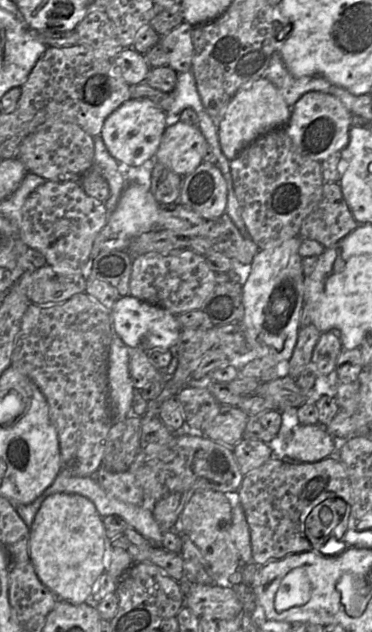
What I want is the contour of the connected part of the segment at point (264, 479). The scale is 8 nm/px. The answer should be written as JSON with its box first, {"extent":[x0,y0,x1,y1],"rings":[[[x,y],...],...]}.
{"extent":[238,454,351,567],"rings":[[[275,454],[267,462],[265,462],[261,466],[251,470],[244,476],[243,481],[240,485],[240,488],[238,490],[238,496],[239,496],[239,501],[245,512],[246,519],[247,519],[249,529],[250,529],[252,558],[253,558],[253,561],[259,567],[265,565],[269,561],[281,559],[281,558],[284,558],[285,556],[288,556],[291,554],[314,550],[314,548],[312,547],[312,544],[309,542],[309,540],[307,539],[307,537],[305,535],[304,520],[307,517],[307,515],[310,513],[310,511],[319,503],[321,503],[327,499],[330,499],[330,498],[341,498],[347,504],[345,515],[343,518],[347,518],[347,521],[349,521],[349,517],[351,514],[351,508],[349,505],[349,504],[351,504],[351,486],[350,486],[349,476],[348,476],[348,473],[347,473],[347,470],[346,470],[344,464],[340,461],[340,459],[336,455],[331,455],[325,459],[322,459],[317,462],[297,462],[297,461],[290,461],[288,459],[283,458],[281,455]]]}

